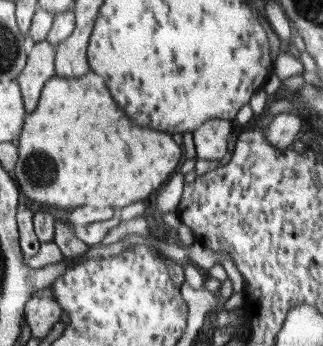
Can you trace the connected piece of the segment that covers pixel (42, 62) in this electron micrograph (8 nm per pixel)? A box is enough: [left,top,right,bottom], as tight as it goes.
[16,37,57,113]

